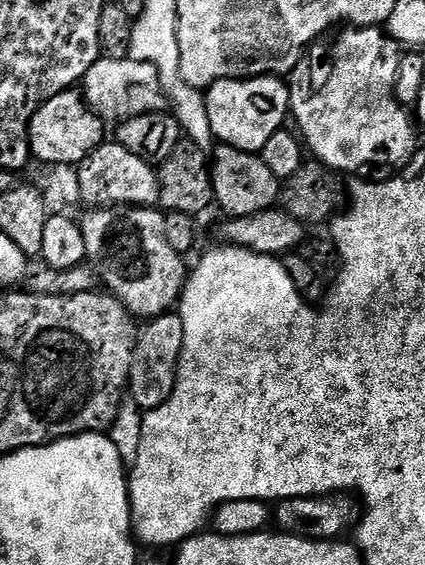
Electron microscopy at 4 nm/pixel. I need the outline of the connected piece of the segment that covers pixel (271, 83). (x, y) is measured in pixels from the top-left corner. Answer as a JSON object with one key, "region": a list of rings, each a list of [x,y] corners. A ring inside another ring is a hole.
{"region":[[[268,75],[213,83],[205,93],[212,138],[246,153],[262,154],[265,143],[269,143],[275,132],[284,128],[286,121],[283,120],[286,117],[288,120],[293,109],[291,93],[283,81],[286,80]]]}

